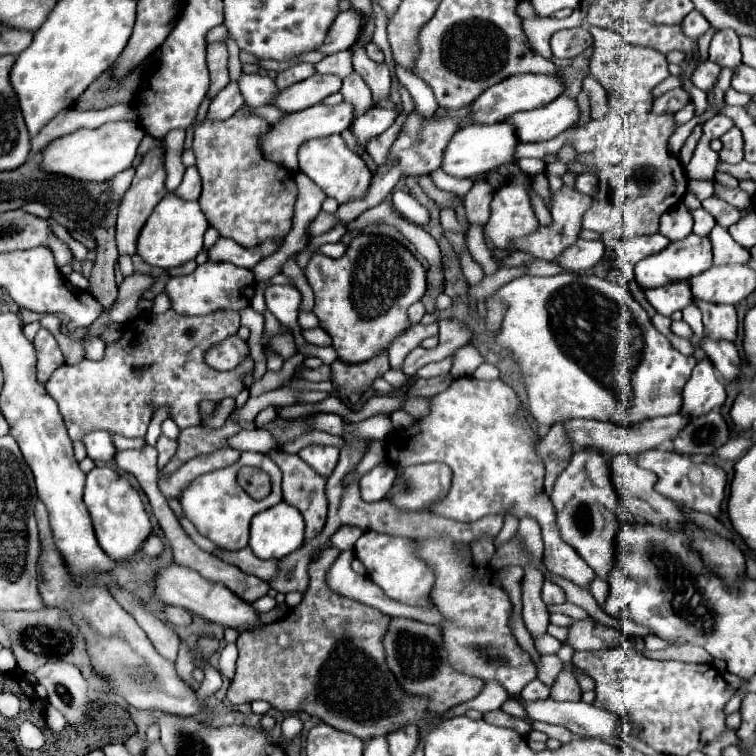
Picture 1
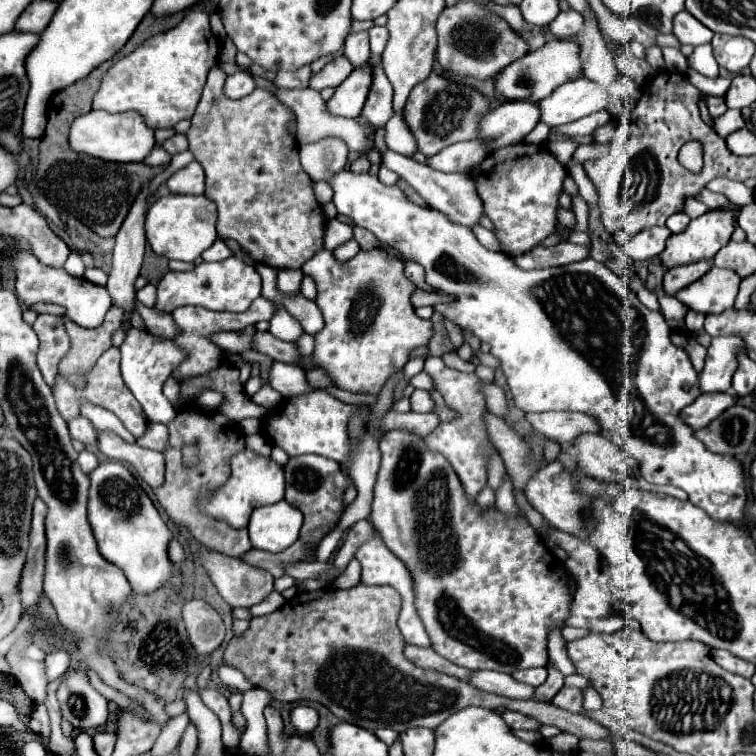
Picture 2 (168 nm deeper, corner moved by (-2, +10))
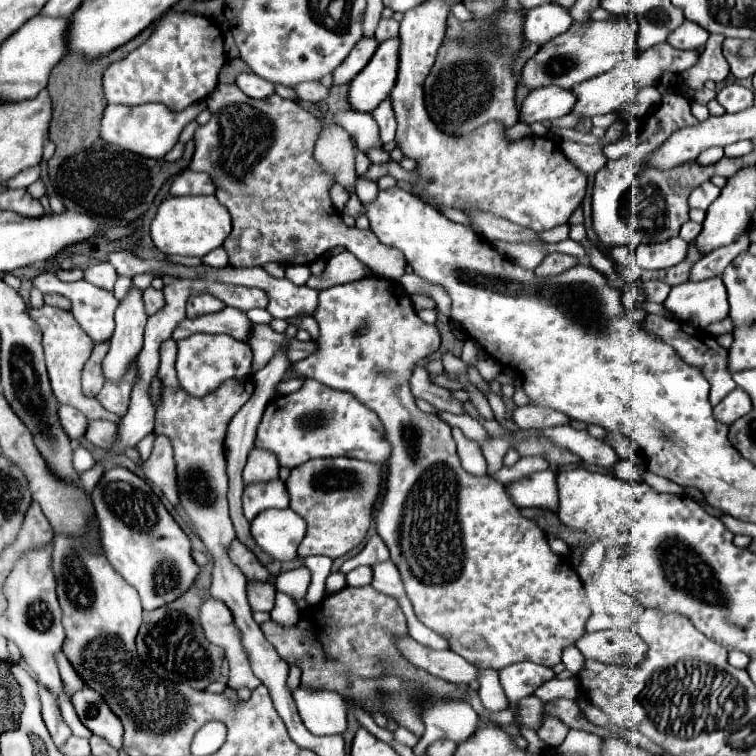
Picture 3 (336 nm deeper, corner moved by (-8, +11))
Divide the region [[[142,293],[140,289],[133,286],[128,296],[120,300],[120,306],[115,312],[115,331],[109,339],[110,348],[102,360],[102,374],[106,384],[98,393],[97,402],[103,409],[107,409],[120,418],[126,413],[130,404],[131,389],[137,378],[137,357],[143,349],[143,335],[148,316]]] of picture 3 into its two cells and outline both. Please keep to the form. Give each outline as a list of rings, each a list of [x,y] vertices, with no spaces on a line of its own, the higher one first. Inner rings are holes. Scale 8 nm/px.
[[[133,286],[128,296],[120,300],[120,306],[116,309],[115,331],[109,339],[110,348],[107,350],[106,357],[102,360],[103,380],[106,383],[119,384],[125,378],[126,373],[129,373],[131,364],[137,362],[138,354],[142,352],[143,335],[148,320],[142,293],[140,289]]]
[[[133,362],[130,366],[129,373],[119,384],[106,383],[102,386],[97,396],[97,402],[103,407],[122,418],[126,413],[128,404],[130,404],[130,395],[132,386],[137,378],[137,362]]]

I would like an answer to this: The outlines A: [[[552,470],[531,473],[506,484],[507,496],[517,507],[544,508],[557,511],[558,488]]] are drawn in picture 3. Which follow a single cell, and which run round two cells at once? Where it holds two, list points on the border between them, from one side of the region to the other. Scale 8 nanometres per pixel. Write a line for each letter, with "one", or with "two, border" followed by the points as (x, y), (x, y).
A: one

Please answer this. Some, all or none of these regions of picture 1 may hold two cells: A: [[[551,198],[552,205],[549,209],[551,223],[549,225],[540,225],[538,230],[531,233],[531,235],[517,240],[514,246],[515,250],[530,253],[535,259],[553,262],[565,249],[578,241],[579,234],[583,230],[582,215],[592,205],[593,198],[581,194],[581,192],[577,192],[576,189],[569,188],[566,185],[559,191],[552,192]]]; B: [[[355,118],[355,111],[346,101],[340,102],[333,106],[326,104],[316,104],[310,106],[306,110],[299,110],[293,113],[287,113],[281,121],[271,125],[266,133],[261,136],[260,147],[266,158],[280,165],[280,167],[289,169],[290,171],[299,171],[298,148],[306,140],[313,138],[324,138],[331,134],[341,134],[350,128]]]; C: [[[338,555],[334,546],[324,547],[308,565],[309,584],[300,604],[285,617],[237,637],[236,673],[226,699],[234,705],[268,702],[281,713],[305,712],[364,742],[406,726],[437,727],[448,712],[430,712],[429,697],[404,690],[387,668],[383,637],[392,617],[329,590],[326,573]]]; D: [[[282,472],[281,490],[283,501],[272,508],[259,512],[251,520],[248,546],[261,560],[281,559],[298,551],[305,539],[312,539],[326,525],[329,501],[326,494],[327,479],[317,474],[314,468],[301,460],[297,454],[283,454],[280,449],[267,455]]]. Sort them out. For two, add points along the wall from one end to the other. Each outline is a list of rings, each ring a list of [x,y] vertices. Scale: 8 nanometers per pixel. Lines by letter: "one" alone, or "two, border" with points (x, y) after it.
A: one
B: one
C: one
D: two, border (283, 501), (293, 505), (301, 515), (304, 523), (305, 538)

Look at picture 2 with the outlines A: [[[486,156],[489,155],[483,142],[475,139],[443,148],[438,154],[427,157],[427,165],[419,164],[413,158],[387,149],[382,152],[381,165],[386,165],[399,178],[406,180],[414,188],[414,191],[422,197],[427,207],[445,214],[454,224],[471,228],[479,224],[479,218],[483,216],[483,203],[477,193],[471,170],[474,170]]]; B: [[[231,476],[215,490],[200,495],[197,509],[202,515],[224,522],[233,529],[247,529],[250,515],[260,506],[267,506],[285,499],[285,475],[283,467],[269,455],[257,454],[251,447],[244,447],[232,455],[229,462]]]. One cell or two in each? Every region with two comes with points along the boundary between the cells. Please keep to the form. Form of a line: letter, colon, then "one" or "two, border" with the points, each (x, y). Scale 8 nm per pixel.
A: two, border (426, 165), (445, 172), (470, 173)
B: one

